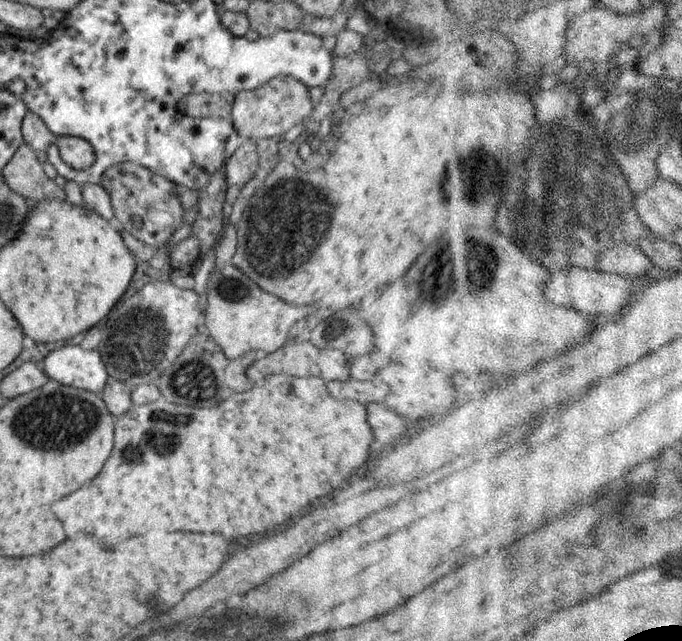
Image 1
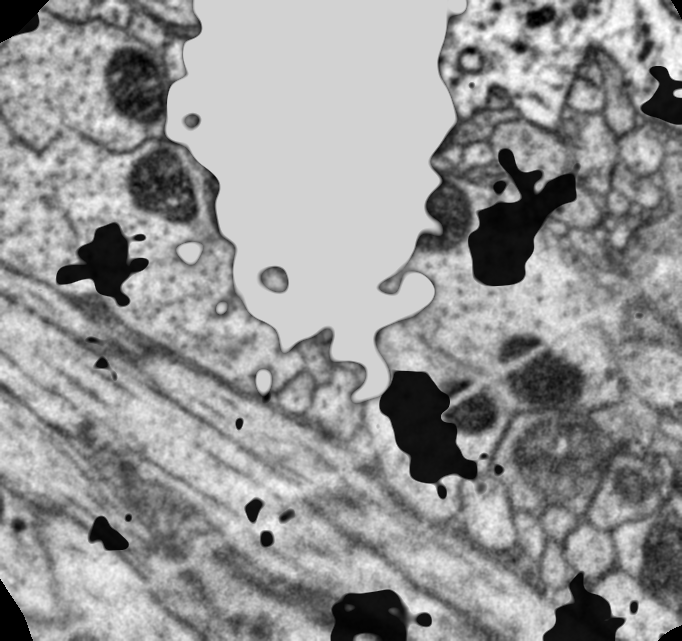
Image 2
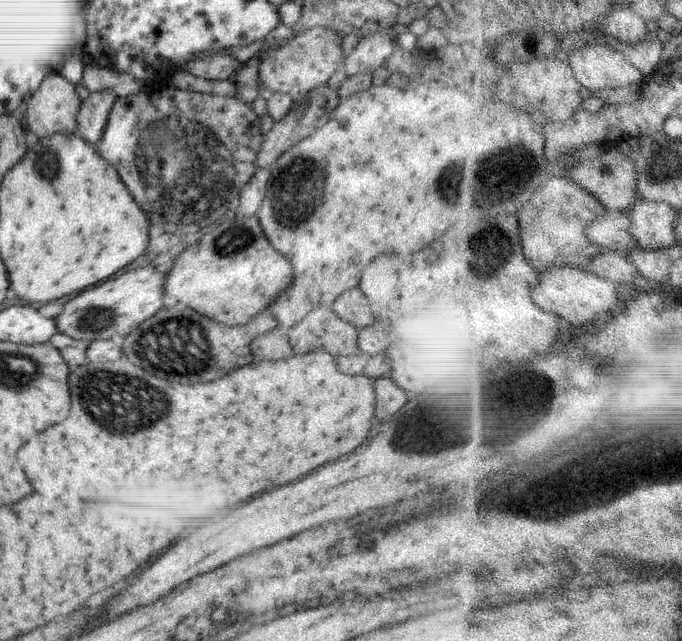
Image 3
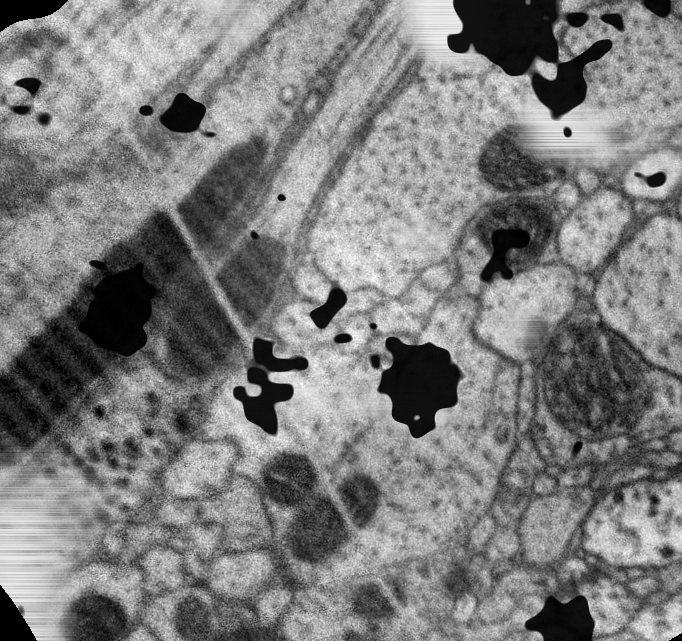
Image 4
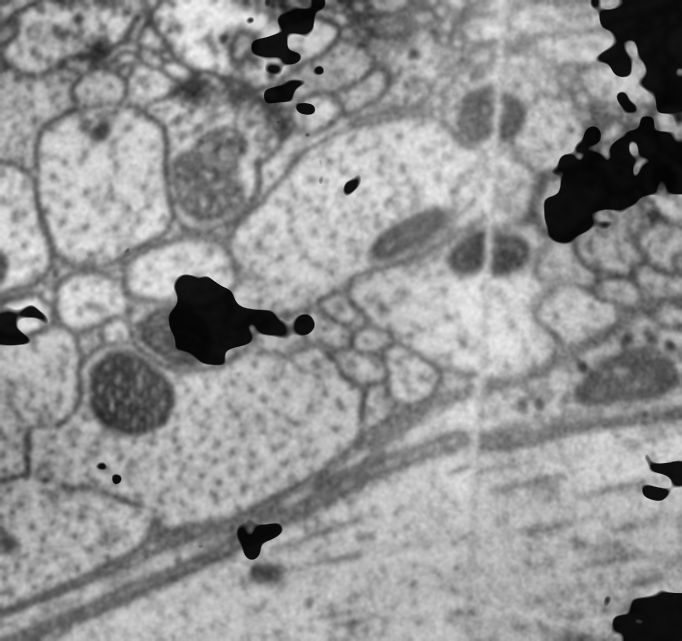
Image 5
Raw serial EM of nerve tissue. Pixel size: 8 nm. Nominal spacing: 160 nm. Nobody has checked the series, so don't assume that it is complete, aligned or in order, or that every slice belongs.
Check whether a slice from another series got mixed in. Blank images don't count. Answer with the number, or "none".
none

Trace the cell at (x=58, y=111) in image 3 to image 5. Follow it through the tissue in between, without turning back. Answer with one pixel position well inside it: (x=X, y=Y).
(x=106, y=86)

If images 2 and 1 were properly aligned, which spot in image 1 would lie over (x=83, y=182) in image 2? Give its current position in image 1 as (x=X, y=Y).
(x=112, y=505)

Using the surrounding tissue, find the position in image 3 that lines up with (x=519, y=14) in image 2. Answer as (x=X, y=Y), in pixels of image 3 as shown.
(x=170, y=6)

